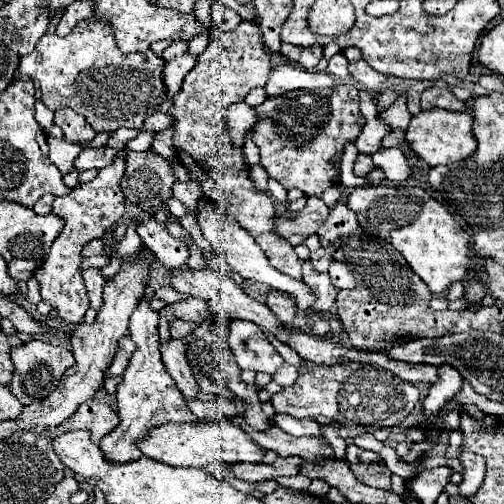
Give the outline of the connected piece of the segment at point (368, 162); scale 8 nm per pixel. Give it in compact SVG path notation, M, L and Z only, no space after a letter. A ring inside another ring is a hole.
M358 153L358 159L354 163L354 175L358 177L366 177L370 171L372 171L374 163L372 163L372 157L366 155L366 153Z

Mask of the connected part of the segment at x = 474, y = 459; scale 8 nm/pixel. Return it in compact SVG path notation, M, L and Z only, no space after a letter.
M462 451L460 453L460 461L464 465L464 473L462 473L462 483L460 487L460 495L464 497L472 497L478 487L482 485L484 477L486 477L486 461L482 455L474 455L470 451Z

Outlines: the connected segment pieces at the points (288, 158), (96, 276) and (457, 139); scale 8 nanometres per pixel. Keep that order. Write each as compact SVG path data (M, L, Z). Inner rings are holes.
M340 84L340 87L328 87L328 89L316 89L316 91L292 91L284 97L266 99L260 107L256 107L258 123L254 131L254 143L260 149L260 163L268 171L270 179L276 179L286 189L298 187L304 191L304 195L316 195L322 197L322 191L326 187L332 187L334 181L338 181L340 171L332 165L332 157L344 153L344 145L348 141L356 141L364 117L358 109L358 89L354 85Z
M88 267L82 271L82 277L84 277L84 285L86 285L86 291L88 291L88 297L90 297L90 305L92 309L100 309L102 305L102 287L106 283L106 277L100 273L98 267Z
M428 109L420 111L412 117L408 129L406 129L406 141L410 149L428 165L448 165L456 161L464 161L474 155L476 151L476 139L472 133L472 119L474 115L470 111L446 111L446 109Z

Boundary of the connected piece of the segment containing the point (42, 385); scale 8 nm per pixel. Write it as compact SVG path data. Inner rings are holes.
M32 339L32 341L24 343L22 347L12 349L12 361L14 361L14 377L10 381L10 389L18 397L18 401L22 401L24 405L30 405L34 401L42 401L56 389L64 371L68 367L72 367L74 357L68 349L64 349L60 345Z

